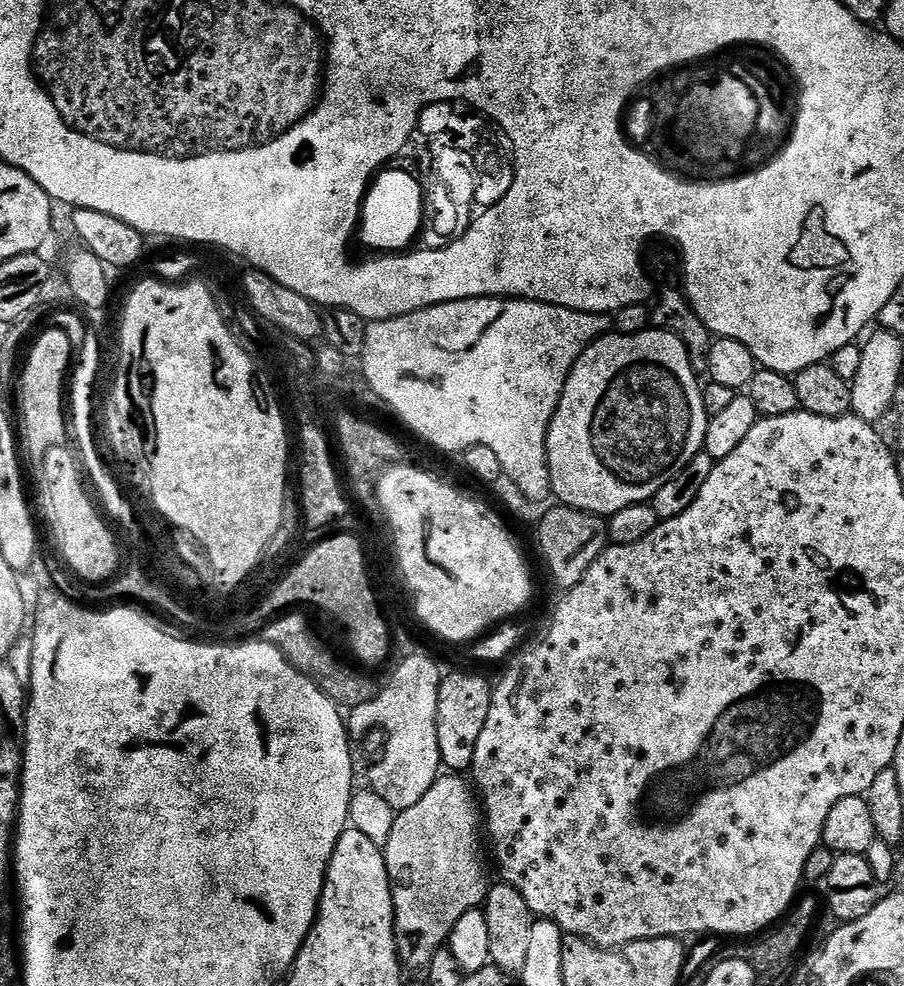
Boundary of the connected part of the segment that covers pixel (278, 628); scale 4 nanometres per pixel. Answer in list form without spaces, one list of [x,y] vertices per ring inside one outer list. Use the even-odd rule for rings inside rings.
[[[292,610],[281,614],[271,622],[263,625],[262,636],[269,644],[274,645],[283,656],[294,665],[299,672],[306,674],[331,700],[341,709],[351,710],[370,702],[377,694],[378,684],[375,684],[363,671],[357,670],[351,663],[343,664],[322,641],[316,637],[314,629],[308,625],[304,616],[299,616],[299,611]]]

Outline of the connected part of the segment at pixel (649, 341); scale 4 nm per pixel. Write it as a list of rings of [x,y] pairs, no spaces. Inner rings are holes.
[[[649,330],[647,332],[639,332],[633,336],[621,336],[619,334],[605,334],[600,339],[595,340],[589,348],[582,353],[578,358],[578,362],[572,367],[572,372],[568,376],[566,386],[560,395],[560,401],[556,407],[554,418],[550,422],[550,430],[548,431],[548,473],[552,479],[552,486],[550,489],[553,497],[557,496],[561,505],[577,508],[579,512],[591,512],[593,516],[607,518],[613,516],[618,510],[626,510],[626,506],[634,506],[635,504],[647,504],[651,501],[654,494],[658,494],[658,490],[662,490],[662,486],[666,486],[666,482],[670,482],[670,478],[674,478],[674,474],[678,474],[678,470],[682,470],[682,466],[686,466],[686,462],[690,462],[690,458],[694,458],[694,454],[698,454],[704,447],[704,439],[706,438],[706,430],[708,429],[708,422],[710,417],[706,414],[704,403],[702,402],[702,384],[698,379],[698,373],[690,366],[690,358],[686,354],[686,346],[682,346],[682,342],[674,334],[669,332],[661,332],[659,330]]]

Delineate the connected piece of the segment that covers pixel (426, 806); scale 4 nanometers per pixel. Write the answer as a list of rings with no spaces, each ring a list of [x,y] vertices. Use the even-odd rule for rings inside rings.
[[[441,774],[434,786],[422,794],[414,806],[397,815],[390,842],[383,848],[386,870],[394,898],[394,930],[396,931],[396,952],[405,969],[427,969],[430,958],[439,948],[445,947],[458,918],[470,910],[480,908],[488,896],[490,879],[484,869],[484,856],[480,853],[480,832],[482,836],[482,804],[473,785],[460,774]]]

